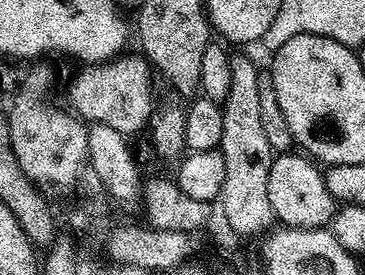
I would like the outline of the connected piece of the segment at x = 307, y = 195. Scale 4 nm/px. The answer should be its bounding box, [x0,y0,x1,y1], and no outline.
[267,154,338,229]

